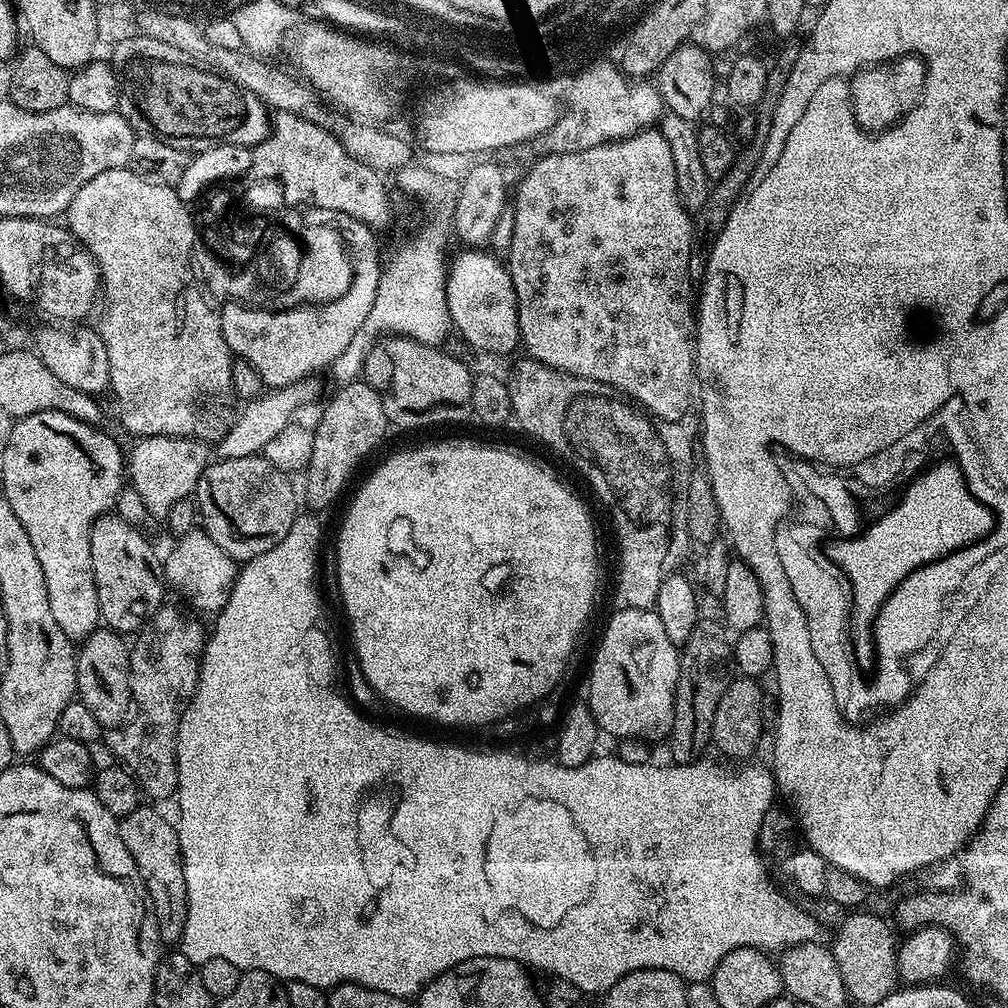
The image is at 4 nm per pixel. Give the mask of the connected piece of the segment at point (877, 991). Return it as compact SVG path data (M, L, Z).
M856 910L840 924L840 929L836 932L836 937L830 940L830 947L834 954L834 962L838 962L838 974L842 974L842 982L848 991L849 1001L857 1000L860 1004L875 1006L882 1002L891 992L897 991L898 973L896 971L896 949L898 947L898 936L892 933L893 925L883 920L880 916L875 916L867 910Z

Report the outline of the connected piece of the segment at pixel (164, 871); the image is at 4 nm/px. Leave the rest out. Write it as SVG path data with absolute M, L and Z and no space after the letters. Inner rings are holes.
M141 806L134 809L129 816L123 817L119 821L119 826L122 842L126 842L138 866L140 877L144 879L144 885L148 888L148 896L151 897L152 904L156 908L161 941L179 941L188 913L188 895L176 824L168 821L162 813Z

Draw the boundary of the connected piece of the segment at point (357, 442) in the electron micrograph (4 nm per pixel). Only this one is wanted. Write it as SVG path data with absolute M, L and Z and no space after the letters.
M363 379L335 389L332 401L324 408L320 421L314 424L314 454L306 469L304 492L316 508L328 508L340 496L340 491L348 484L352 471L360 464L363 456L368 456L380 444L384 431L390 428L386 414L382 410L382 398Z

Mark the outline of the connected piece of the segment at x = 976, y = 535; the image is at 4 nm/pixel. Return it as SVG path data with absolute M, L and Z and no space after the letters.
M945 448L942 453L934 452L933 461L929 463L928 520L912 520L912 524L910 522L908 524L884 524L884 522L874 524L874 514L868 514L868 520L856 520L856 528L848 528L848 532L836 532L836 540L828 544L828 552L832 552L832 557L841 564L843 569L848 568L848 573L852 572L852 584L856 584L856 636L860 636L860 684L864 684L864 688L872 688L872 684L876 684L876 676L880 676L880 640L876 640L876 624L880 624L880 612L888 608L888 600L892 600L892 596L900 592L900 583L914 570L922 570L922 566L944 564L944 560L952 560L952 556L960 556L960 552L968 552L968 548L980 548L980 544L988 544L988 540L996 536L996 528L1000 528L1000 512L996 512L996 508L992 508L992 504L988 504L984 496L976 496L976 492L972 492L972 484L968 484L968 472L964 472L964 464L960 464L960 452L956 452L956 468L952 468L952 460L940 460L940 456L948 456L948 452L952 452L952 448Z

